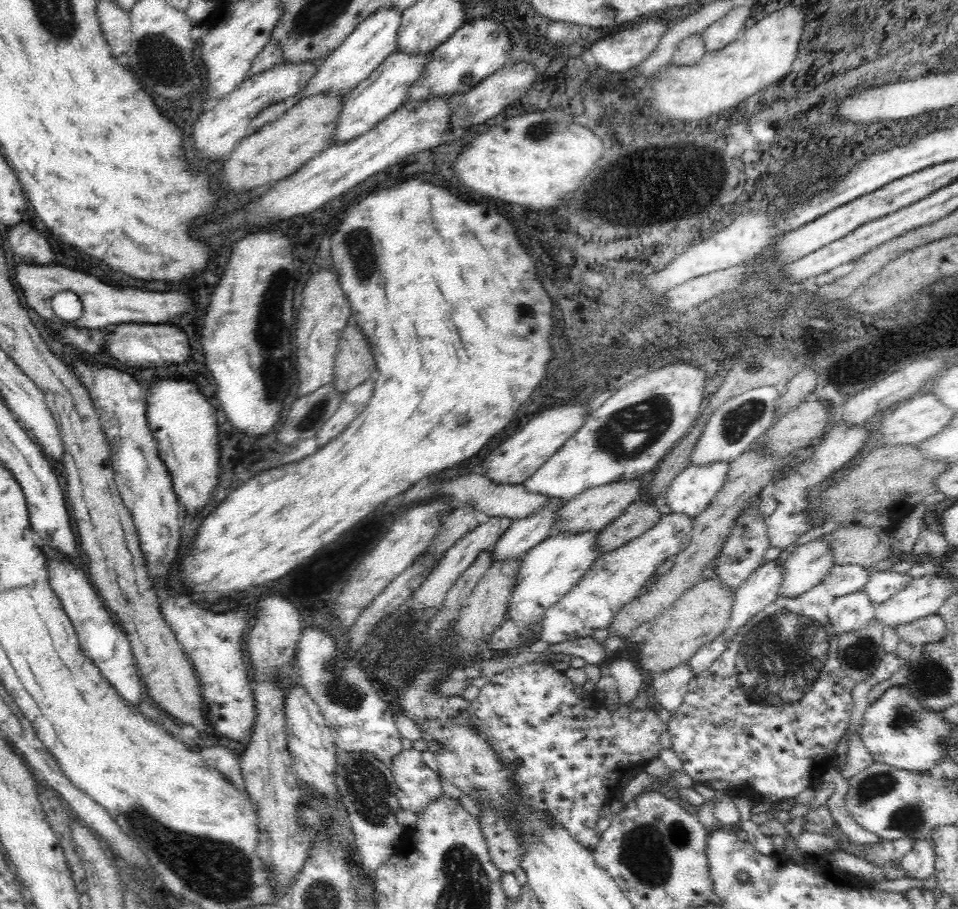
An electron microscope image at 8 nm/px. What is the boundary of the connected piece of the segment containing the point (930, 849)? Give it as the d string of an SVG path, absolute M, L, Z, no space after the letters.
M928 839L916 841L896 864L904 870L906 878L926 880L934 872L934 845Z

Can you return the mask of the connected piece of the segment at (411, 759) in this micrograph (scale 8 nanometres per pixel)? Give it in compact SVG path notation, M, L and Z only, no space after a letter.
M403 750L392 760L391 771L397 784L397 801L404 810L420 812L426 802L442 796L438 773L422 761L418 750Z

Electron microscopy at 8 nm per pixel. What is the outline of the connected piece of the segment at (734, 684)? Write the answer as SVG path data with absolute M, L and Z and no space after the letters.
M822 583L814 586L812 590L808 590L806 594L798 596L796 600L777 597L774 603L766 606L764 610L755 614L744 626L739 628L734 640L706 671L697 674L697 688L685 696L684 702L678 707L677 711L674 711L667 724L667 731L669 731L672 741L672 750L682 761L685 773L692 777L695 782L724 780L724 782L731 785L734 792L736 792L736 788L737 790L750 788L752 792L756 792L757 796L762 796L764 800L778 803L786 798L794 799L806 788L815 789L817 787L823 774L833 766L836 760L835 750L847 734L853 711L851 692L855 682L841 671L839 660L837 664L836 662L830 662L834 656L828 656L828 662L826 662L828 641L830 639L834 640L836 637L834 629L830 627L828 617L826 617L826 610L834 600L833 595Z

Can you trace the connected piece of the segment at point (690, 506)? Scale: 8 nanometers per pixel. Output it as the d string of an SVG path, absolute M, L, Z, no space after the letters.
M716 462L710 466L690 466L682 470L664 496L672 514L682 514L696 519L710 506L710 502L724 485L729 464Z

